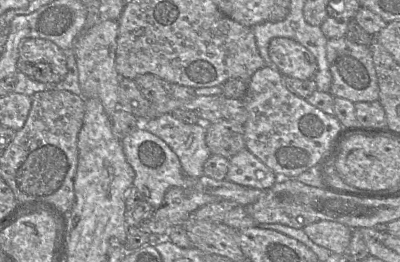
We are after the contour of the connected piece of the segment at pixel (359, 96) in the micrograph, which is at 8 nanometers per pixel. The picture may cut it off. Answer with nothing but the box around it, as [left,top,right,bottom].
[326,37,379,103]

